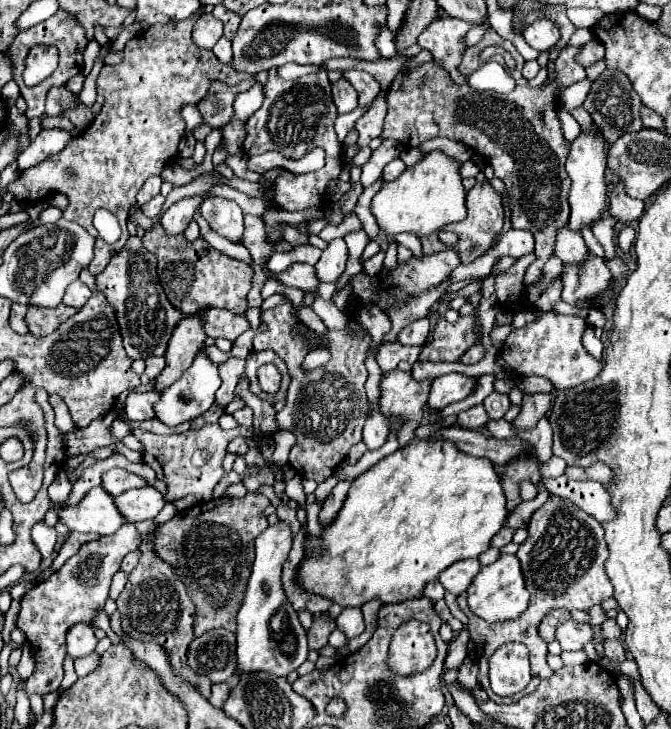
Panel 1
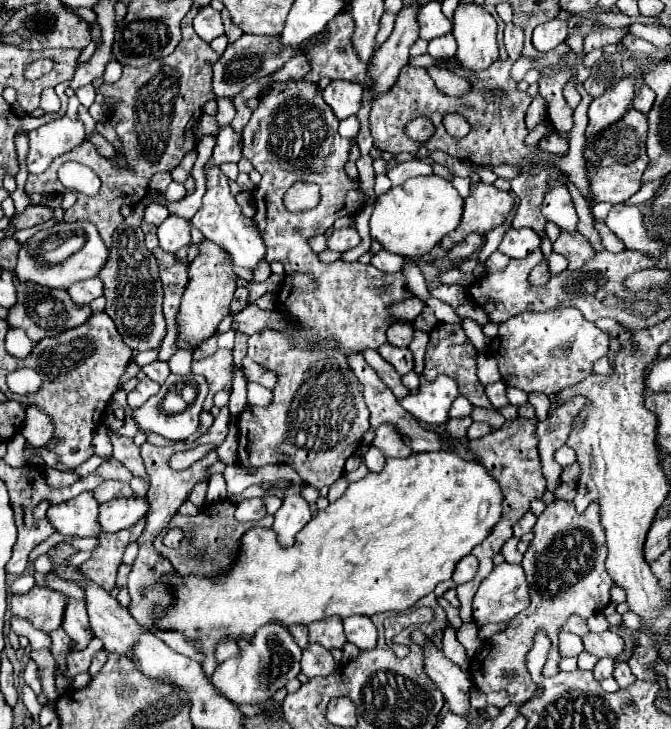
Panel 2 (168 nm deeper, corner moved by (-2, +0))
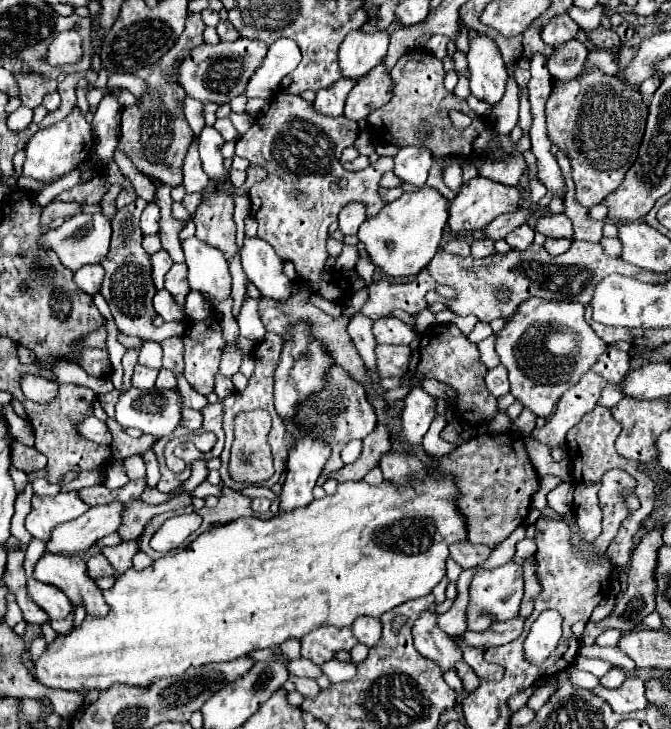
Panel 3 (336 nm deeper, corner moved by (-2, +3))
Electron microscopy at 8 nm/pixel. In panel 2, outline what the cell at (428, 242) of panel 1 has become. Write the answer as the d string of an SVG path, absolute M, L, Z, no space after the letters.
M473 183L471 195L465 199L463 217L455 231L441 239L439 247L451 249L461 243L469 233L489 233L493 227L507 221L509 211L513 209L513 197L507 191L497 189L495 185Z

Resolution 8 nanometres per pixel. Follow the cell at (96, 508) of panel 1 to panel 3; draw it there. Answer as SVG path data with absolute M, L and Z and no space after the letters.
M59 492L57 496L33 496L31 512L25 520L25 528L33 538L49 542L55 526L79 518L91 506L79 498L79 492Z

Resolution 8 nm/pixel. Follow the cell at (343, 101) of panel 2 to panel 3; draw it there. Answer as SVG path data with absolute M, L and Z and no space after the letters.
M341 78L341 80L333 82L329 88L319 90L317 98L313 100L315 108L327 116L341 116L347 96L353 86L355 86L355 82L351 78Z

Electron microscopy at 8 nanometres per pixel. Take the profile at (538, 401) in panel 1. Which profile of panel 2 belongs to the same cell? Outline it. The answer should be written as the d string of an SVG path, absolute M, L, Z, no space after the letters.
M515 419L515 421L507 421L503 423L501 429L481 437L481 439L473 439L467 445L467 451L471 451L475 455L475 461L483 463L483 467L487 469L487 473L497 479L501 493L503 493L503 513L499 523L495 525L495 529L491 529L491 533L471 551L477 559L479 559L479 571L477 575L459 585L457 597L461 601L459 607L459 615L463 619L463 623L469 623L473 619L471 615L471 601L473 595L479 587L479 583L493 571L493 557L501 551L503 543L513 537L513 525L531 509L531 501L533 499L541 499L545 493L545 481L543 481L543 471L541 471L541 461L539 461L539 453L537 453L537 437L535 437L535 423L537 419Z

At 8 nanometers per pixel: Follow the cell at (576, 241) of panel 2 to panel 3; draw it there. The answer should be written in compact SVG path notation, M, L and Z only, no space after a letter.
M551 214L537 222L537 232L541 232L547 238L565 238L573 240L573 224L565 214Z

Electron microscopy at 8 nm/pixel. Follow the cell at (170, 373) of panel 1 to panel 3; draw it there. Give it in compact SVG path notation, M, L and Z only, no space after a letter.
M227 184L227 190L223 190L223 194L211 194L209 188L207 200L193 214L193 222L197 226L195 236L201 242L221 250L225 260L231 260L237 254L239 248L235 242L231 184Z

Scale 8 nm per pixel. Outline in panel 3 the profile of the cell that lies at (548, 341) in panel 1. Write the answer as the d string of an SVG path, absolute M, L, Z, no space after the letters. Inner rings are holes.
M529 298L511 316L507 316L505 328L495 334L495 350L501 358L501 364L509 372L511 394L537 416L551 416L555 402L559 402L563 392L575 386L581 374L597 362L603 350L607 350L607 344L587 326L583 314L585 306L581 302L551 302ZM559 326L567 326L577 334L577 350L573 356L555 358L545 348L545 338L553 328Z

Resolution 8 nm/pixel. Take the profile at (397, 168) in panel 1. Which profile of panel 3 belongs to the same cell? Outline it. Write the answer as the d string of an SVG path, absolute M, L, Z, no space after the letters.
M405 146L395 156L395 176L403 182L409 182L413 186L423 186L427 180L427 172L433 164L433 156L425 148Z

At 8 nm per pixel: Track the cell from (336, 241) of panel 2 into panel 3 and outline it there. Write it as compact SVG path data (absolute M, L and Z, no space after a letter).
M347 204L341 214L339 214L339 230L349 236L349 234L357 234L359 226L363 224L365 220L365 206L363 204Z

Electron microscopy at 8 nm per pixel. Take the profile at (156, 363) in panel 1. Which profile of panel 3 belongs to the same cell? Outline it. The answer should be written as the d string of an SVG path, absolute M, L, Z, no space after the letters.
M161 368L161 370L159 370L159 376L157 376L157 388L167 390L167 388L175 388L175 386L177 386L177 378L175 378L175 374L173 374L171 370Z

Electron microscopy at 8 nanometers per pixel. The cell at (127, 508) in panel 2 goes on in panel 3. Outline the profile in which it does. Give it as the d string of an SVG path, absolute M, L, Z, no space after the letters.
M109 502L99 504L87 510L87 514L55 528L51 534L51 542L47 542L47 550L55 554L77 554L93 546L99 538L117 532L121 526L125 504Z

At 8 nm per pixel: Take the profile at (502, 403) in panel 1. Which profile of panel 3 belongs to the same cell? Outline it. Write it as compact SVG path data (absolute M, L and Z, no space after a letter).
M499 364L497 368L489 370L487 376L485 376L485 384L487 384L487 390L489 390L495 398L505 396L505 394L509 392L509 380L507 380L507 370L505 370L505 366Z

